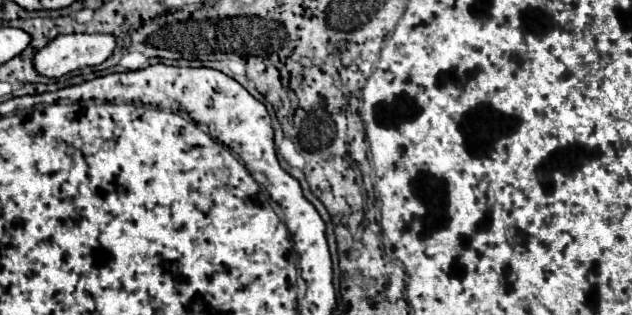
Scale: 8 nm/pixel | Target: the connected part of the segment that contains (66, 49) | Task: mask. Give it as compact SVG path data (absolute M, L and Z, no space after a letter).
M58 35L34 55L34 69L42 77L58 79L86 65L98 65L112 55L112 35Z

